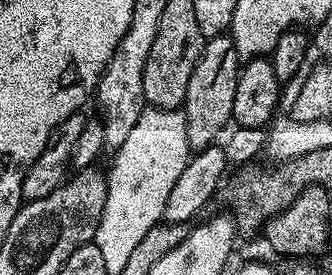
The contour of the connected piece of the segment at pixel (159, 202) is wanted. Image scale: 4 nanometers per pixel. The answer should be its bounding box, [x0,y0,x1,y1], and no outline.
[95,107,190,250]

